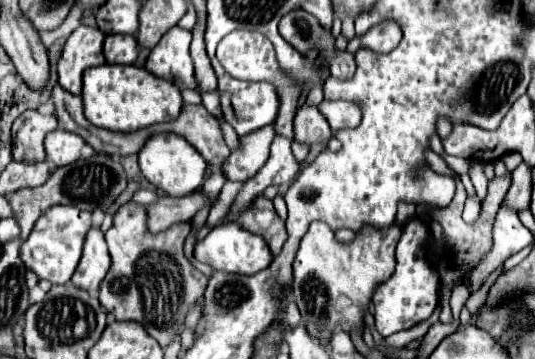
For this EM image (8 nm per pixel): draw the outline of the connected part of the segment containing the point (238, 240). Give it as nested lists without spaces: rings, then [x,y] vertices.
[[[222,222],[216,228],[212,228],[210,234],[196,244],[194,258],[202,264],[212,266],[214,270],[222,270],[222,272],[230,272],[230,274],[246,274],[246,276],[252,276],[252,274],[268,268],[272,262],[272,254],[268,250],[264,238],[258,234],[252,234],[248,230],[242,230],[236,222]]]

